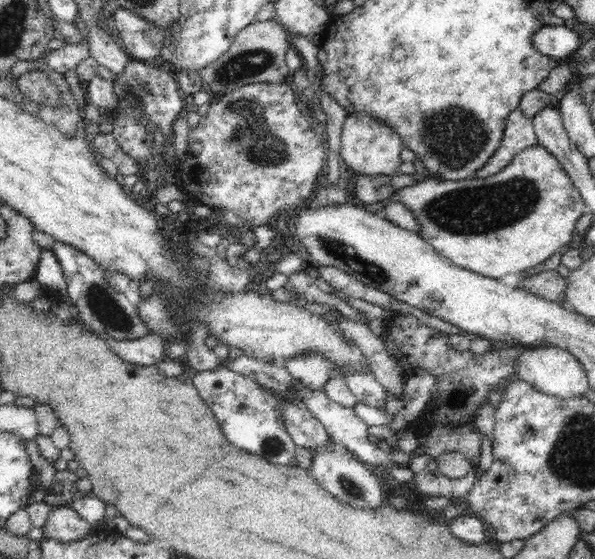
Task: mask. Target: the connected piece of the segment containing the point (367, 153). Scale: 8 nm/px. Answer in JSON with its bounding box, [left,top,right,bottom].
[341,111,402,176]

